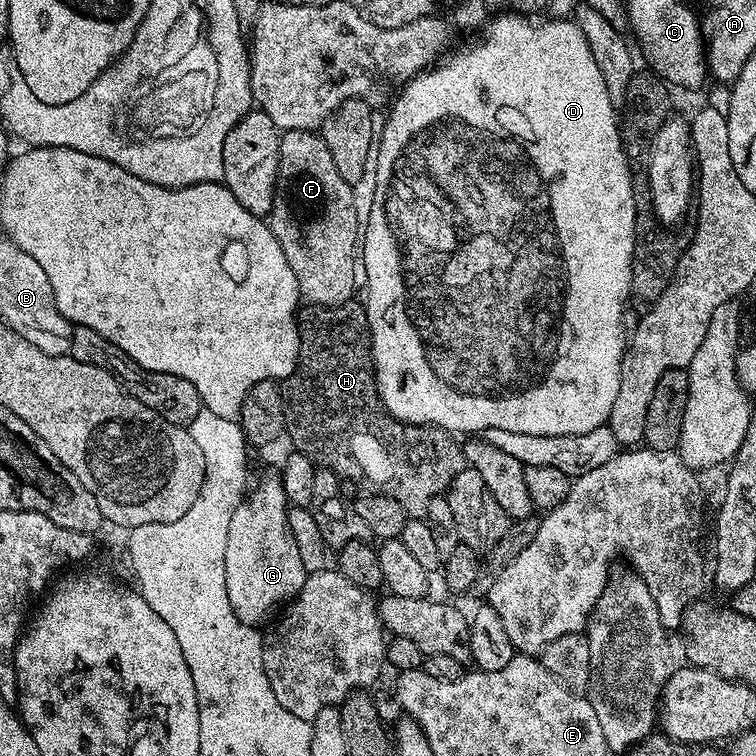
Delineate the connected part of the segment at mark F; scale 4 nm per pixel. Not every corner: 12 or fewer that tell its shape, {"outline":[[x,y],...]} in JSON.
{"outline":[[319,131],[280,137],[272,229],[301,297],[353,299],[362,227]]}

